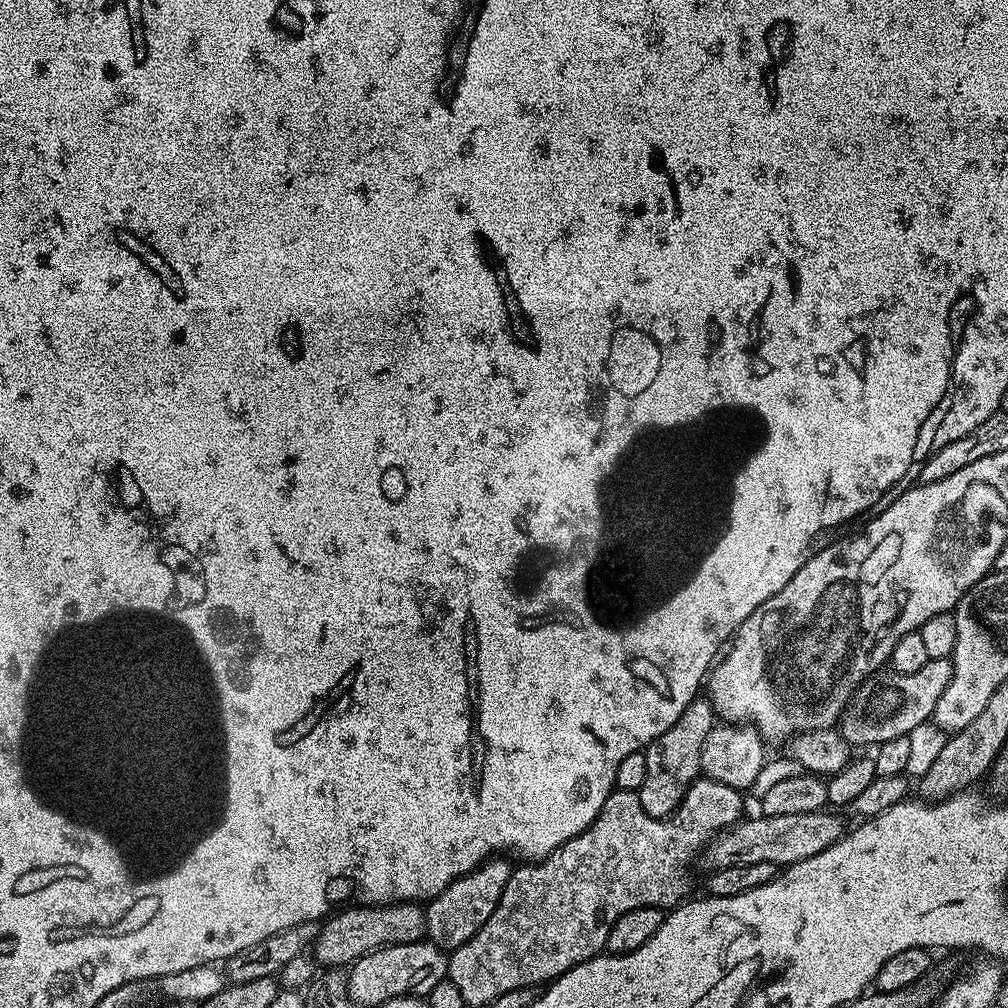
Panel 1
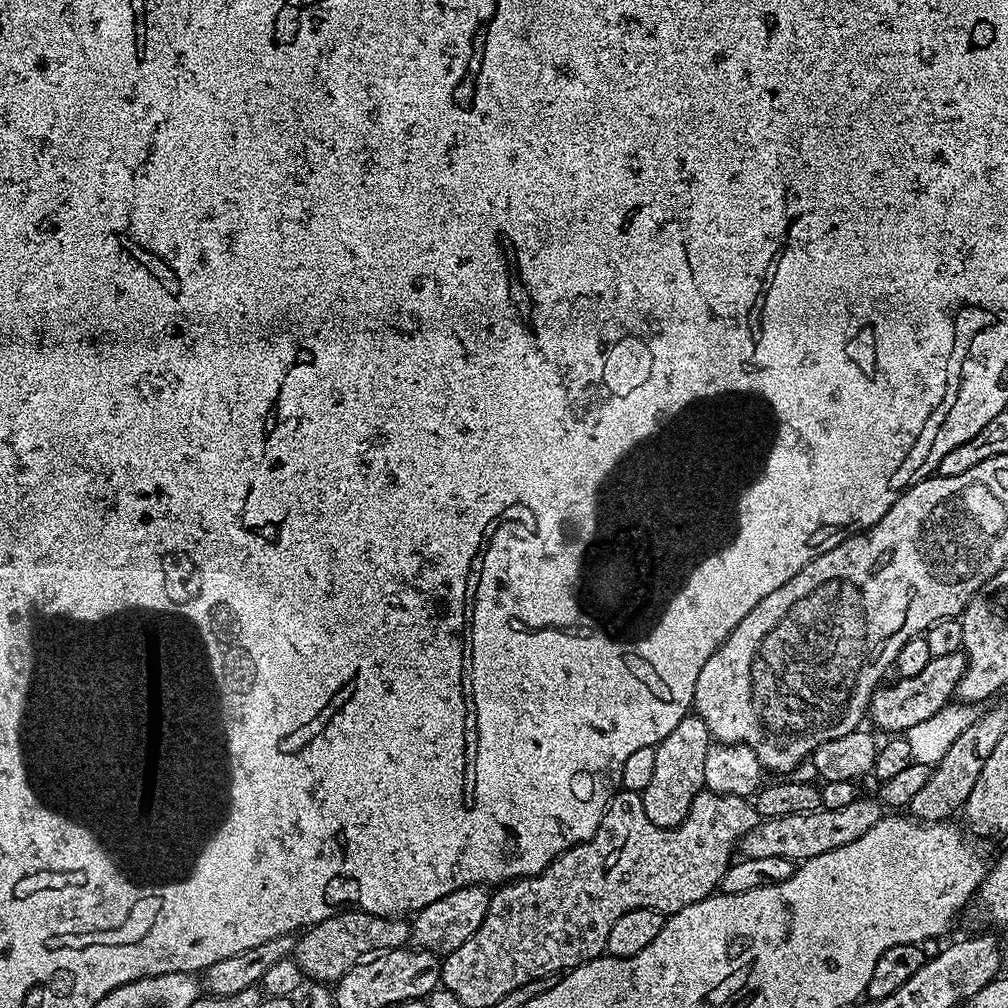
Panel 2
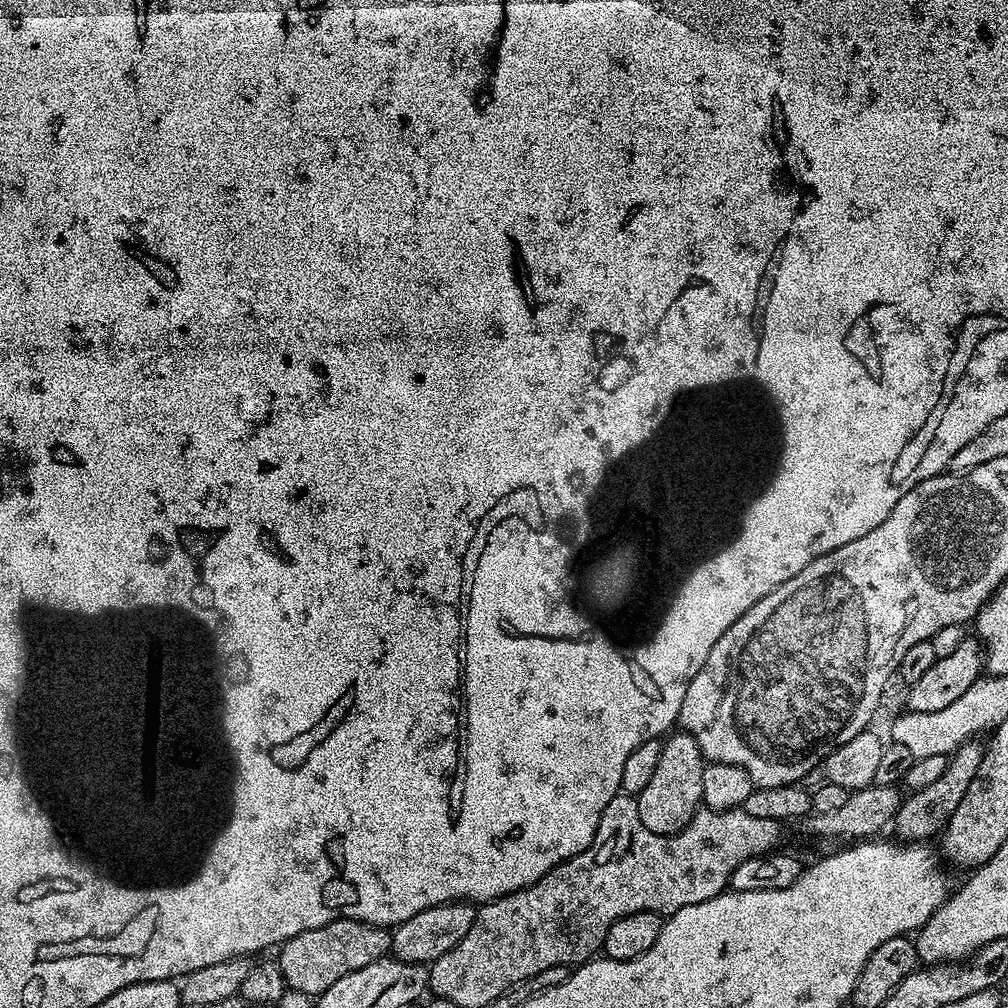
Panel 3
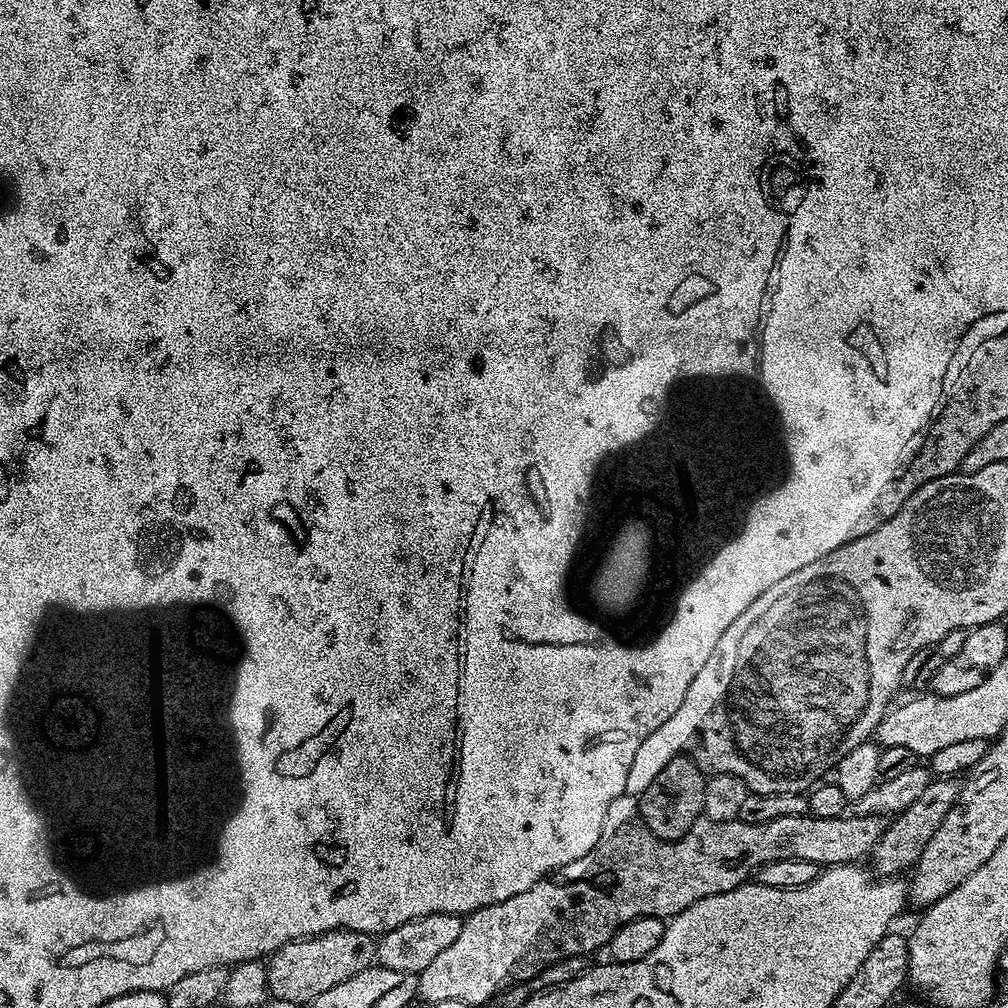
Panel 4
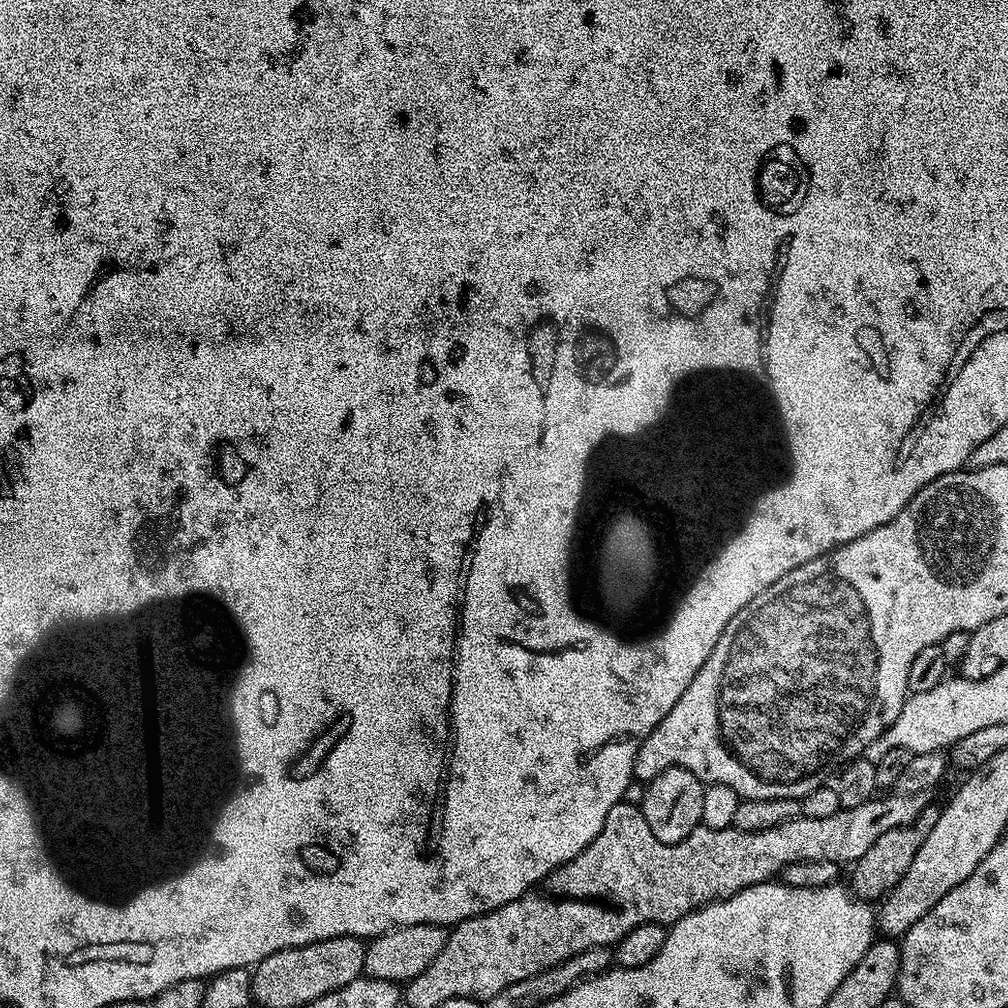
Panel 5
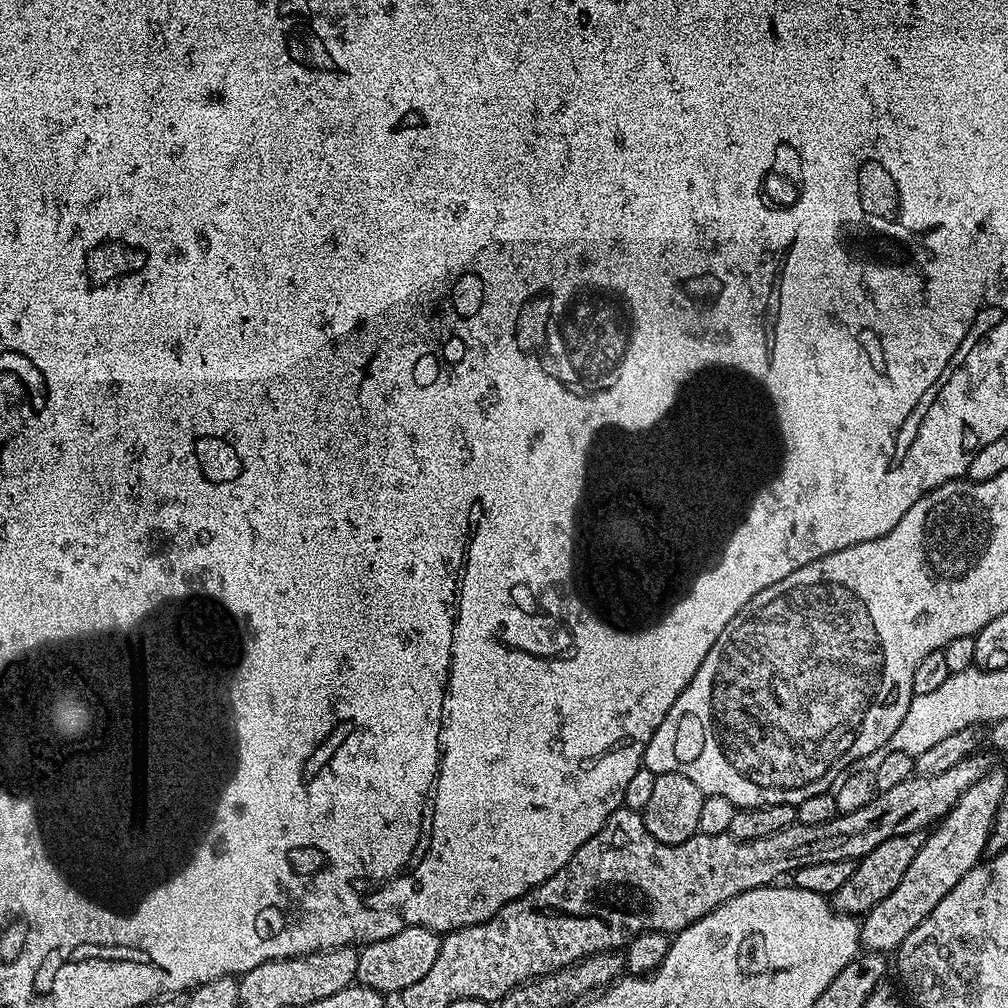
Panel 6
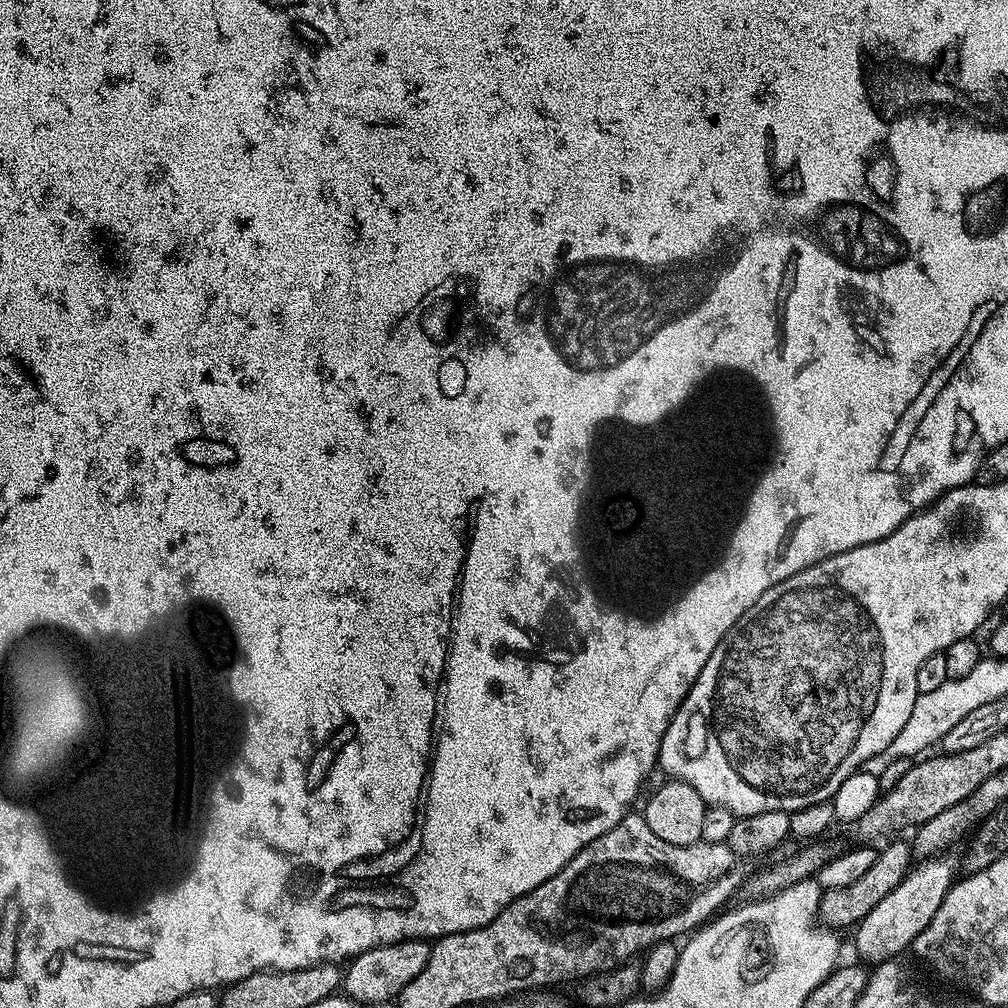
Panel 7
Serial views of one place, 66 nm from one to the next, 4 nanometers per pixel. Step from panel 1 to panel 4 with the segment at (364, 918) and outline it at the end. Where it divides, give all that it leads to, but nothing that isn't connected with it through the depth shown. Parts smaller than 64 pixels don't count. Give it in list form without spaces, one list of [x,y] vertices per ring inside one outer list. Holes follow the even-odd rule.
[[[335,928],[317,936],[305,936],[302,940],[292,940],[283,944],[276,952],[267,957],[268,991],[271,999],[285,1000],[288,1004],[303,1006],[318,994],[326,994],[333,986],[346,982],[346,978],[354,978],[354,974],[362,974],[362,970],[373,967],[376,959],[376,940],[367,932],[355,932],[349,928]]]

